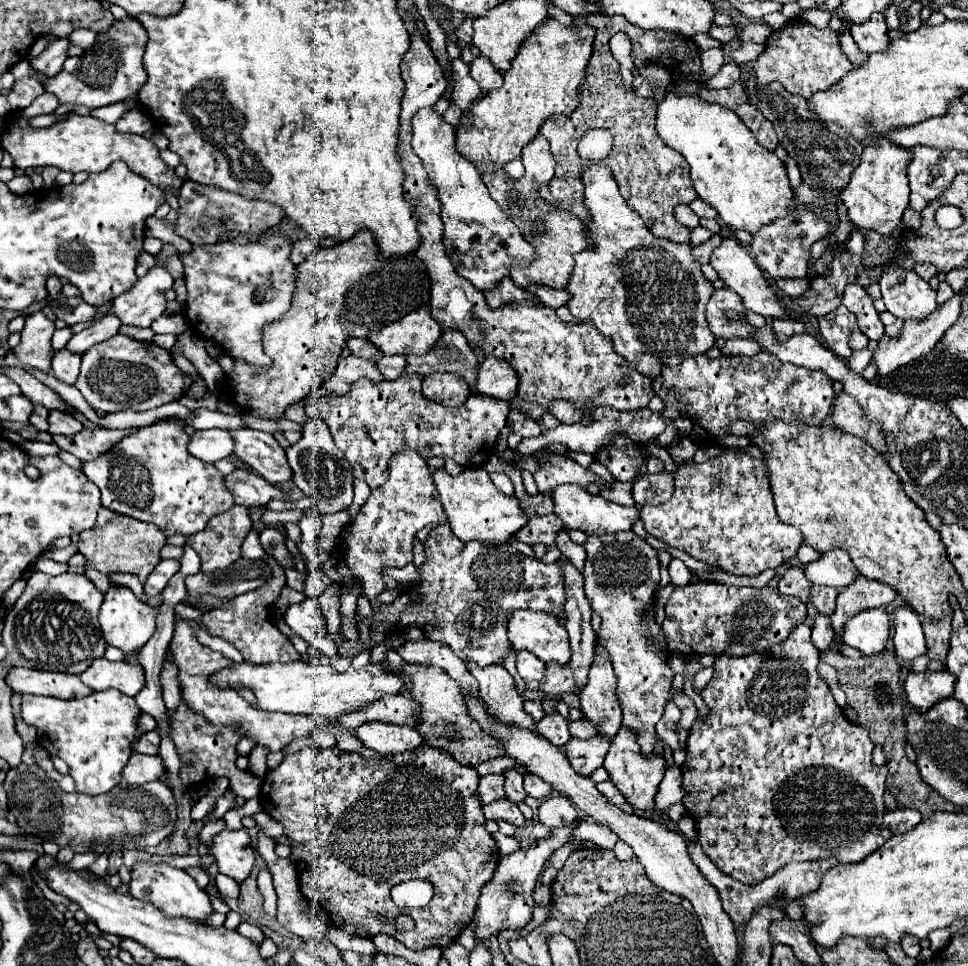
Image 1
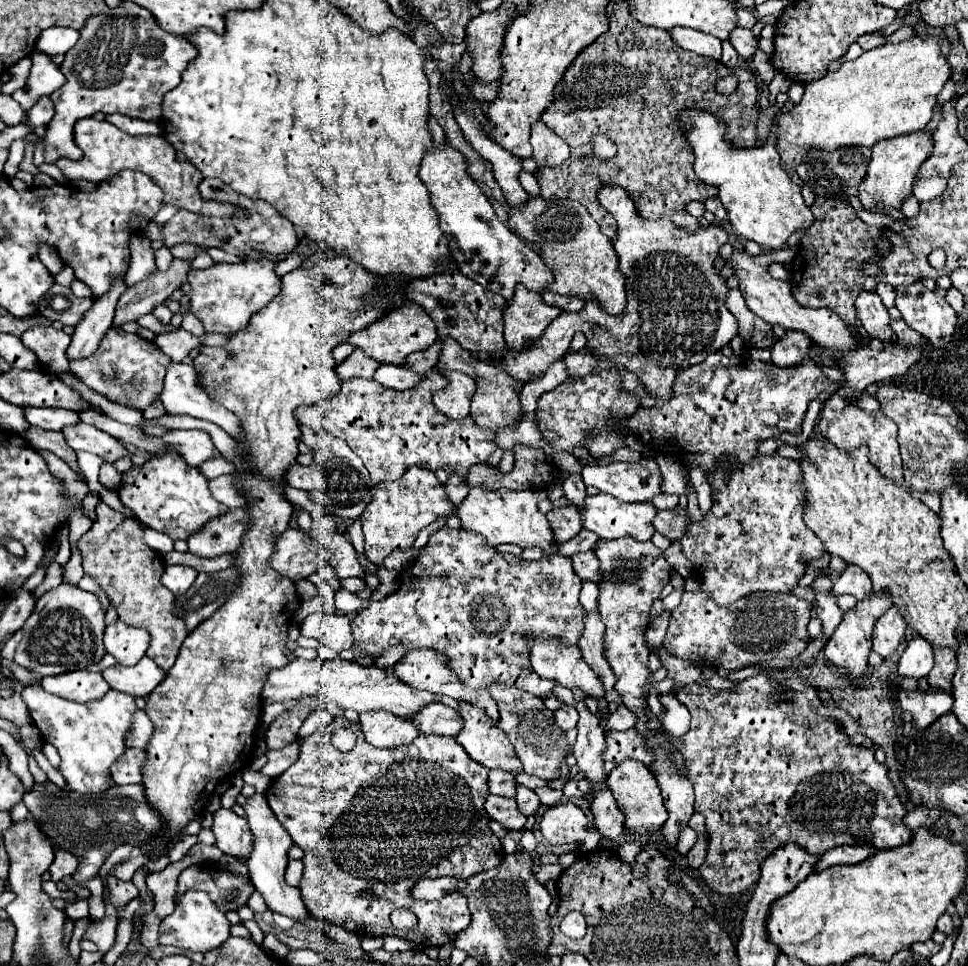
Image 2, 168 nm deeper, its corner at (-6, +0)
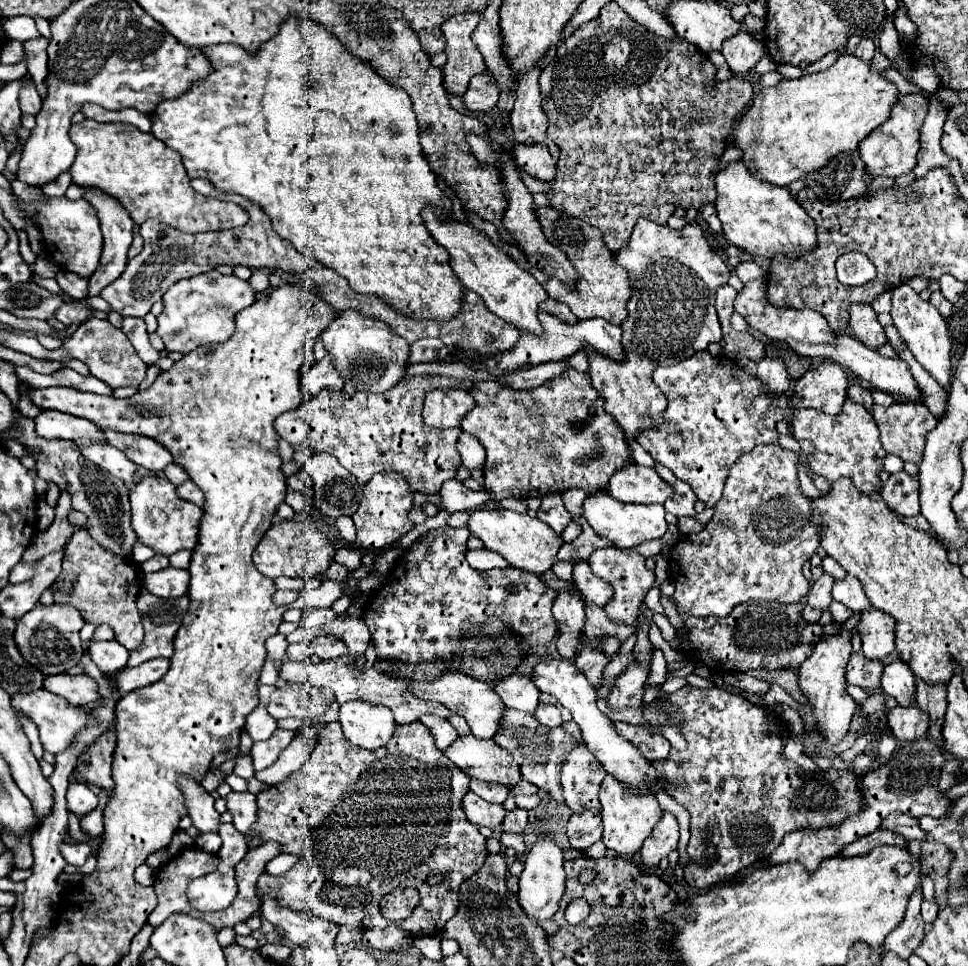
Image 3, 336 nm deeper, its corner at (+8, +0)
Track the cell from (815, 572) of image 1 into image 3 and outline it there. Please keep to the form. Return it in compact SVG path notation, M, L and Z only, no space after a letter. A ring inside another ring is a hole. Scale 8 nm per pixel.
M846 575L844 579L838 579L834 581L832 585L832 597L834 601L840 601L844 603L848 609L852 611L864 611L870 607L862 587L860 587L860 581L852 575Z

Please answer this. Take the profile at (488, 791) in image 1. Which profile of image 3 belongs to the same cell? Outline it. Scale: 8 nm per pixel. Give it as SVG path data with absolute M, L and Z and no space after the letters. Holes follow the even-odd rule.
M476 779L470 781L470 791L474 791L476 795L480 795L484 801L490 803L504 803L504 799L508 797L508 789L504 785L492 785Z

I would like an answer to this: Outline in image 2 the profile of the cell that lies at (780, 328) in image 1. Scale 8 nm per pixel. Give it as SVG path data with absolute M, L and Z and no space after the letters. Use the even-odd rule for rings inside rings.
M786 331L786 337L772 345L772 363L776 367L798 367L810 351L810 339L798 331Z

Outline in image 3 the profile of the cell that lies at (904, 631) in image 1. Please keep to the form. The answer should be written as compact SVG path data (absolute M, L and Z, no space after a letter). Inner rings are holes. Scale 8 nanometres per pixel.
M896 657L884 667L882 673L882 689L898 701L902 707L910 707L914 703L916 677L912 677L912 669L902 665L902 659Z

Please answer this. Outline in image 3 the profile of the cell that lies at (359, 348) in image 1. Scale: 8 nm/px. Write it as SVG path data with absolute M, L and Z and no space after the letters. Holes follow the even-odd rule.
M326 355L324 359L308 365L308 369L302 377L302 385L304 385L306 397L314 397L322 389L340 391L344 387L344 377L340 377L340 373L336 373L336 369L332 365L332 357Z

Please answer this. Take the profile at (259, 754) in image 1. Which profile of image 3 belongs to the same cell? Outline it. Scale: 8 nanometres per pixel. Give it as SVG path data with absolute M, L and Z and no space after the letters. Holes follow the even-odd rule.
M308 683L302 685L284 685L278 687L268 703L268 713L274 719L298 717L312 719L324 715L328 705L334 701L334 693L330 689L316 689Z

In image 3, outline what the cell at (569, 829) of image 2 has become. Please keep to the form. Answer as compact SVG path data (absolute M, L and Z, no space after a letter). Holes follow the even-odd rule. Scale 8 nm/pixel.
M540 817L536 819L534 827L540 831L538 841L534 843L534 847L528 851L526 861L524 861L524 871L520 875L520 905L524 907L524 911L534 919L550 919L556 911L558 911L558 903L560 897L564 893L564 859L562 859L562 849L558 847L556 839L550 835L550 817Z

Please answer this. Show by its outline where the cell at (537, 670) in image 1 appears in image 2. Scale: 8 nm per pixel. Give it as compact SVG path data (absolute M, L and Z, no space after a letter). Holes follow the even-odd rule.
M526 671L522 673L522 677L518 677L518 681L514 683L520 691L526 691L526 693L532 693L536 697L548 697L552 691L554 691L554 681L546 681L542 677L538 677L538 673L534 671Z

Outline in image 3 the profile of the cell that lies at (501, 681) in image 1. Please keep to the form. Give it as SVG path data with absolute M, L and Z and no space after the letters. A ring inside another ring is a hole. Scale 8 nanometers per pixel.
M504 709L504 721L500 721L500 733L492 737L502 749L506 749L514 761L520 765L522 779L536 785L538 789L546 791L550 797L554 797L558 803L562 803L562 785L560 785L560 767L568 755L568 751L574 747L574 737L568 735L562 727L556 731L540 725L534 715L520 713L514 709Z

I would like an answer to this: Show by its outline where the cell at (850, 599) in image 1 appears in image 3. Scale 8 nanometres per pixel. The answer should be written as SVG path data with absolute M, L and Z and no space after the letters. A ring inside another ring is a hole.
M854 613L848 621L840 623L842 631L838 635L828 635L820 643L816 643L814 649L812 649L812 655L798 669L798 677L800 677L798 683L804 691L804 695L808 697L808 701L812 703L812 707L814 707L818 731L832 743L840 741L846 735L852 713L858 707L856 701L846 693L846 687L848 687L846 667L848 667L848 657L852 655L852 643L850 643L852 633L856 631L860 617L862 617L862 613Z

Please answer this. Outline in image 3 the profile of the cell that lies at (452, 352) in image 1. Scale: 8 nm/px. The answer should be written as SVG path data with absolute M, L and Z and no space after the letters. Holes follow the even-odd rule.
M568 369L560 377L552 381L544 381L544 385L536 389L508 389L496 381L476 383L472 389L472 397L476 407L464 415L460 423L462 431L480 439L486 447L486 463L484 463L484 491L490 493L492 501L502 501L508 497L544 497L554 491L566 491L572 487L580 487L592 495L606 487L612 473L628 463L634 463L630 457L630 447L622 429L604 413L604 401L596 389L592 389L590 375L580 373L576 369Z

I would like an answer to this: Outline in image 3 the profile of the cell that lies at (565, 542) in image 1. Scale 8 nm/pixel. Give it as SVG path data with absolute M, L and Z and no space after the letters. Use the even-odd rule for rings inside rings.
M586 561L574 563L572 583L578 587L578 591L584 595L584 599L588 603L594 603L594 605L604 607L604 603L612 597L612 587L608 583L604 583L602 579L598 579L590 571L590 565Z

